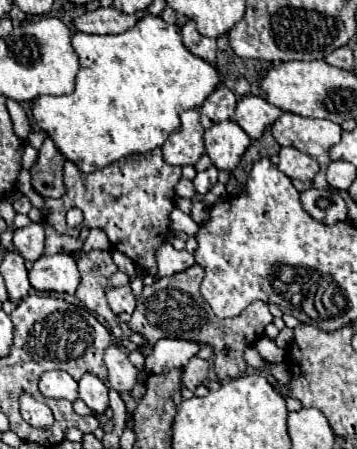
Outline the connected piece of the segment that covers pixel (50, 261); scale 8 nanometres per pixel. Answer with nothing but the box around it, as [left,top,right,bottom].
[29,255,79,295]

